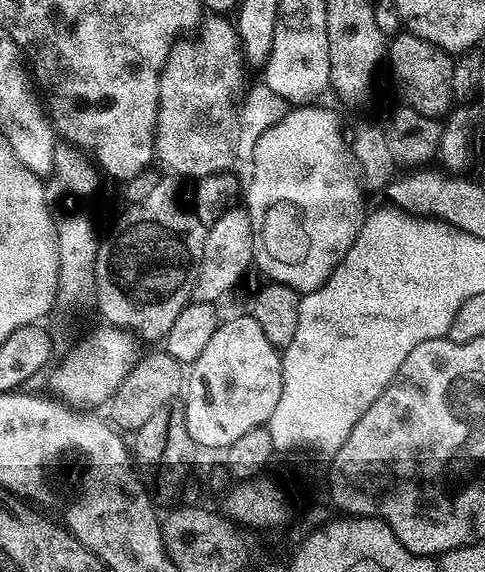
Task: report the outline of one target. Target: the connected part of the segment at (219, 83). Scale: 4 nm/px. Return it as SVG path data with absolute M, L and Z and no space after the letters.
M208 16L203 19L199 34L200 44L182 42L174 46L160 73L160 112L156 120L158 162L189 180L233 169L242 95L246 90L246 59L235 25L227 17Z

